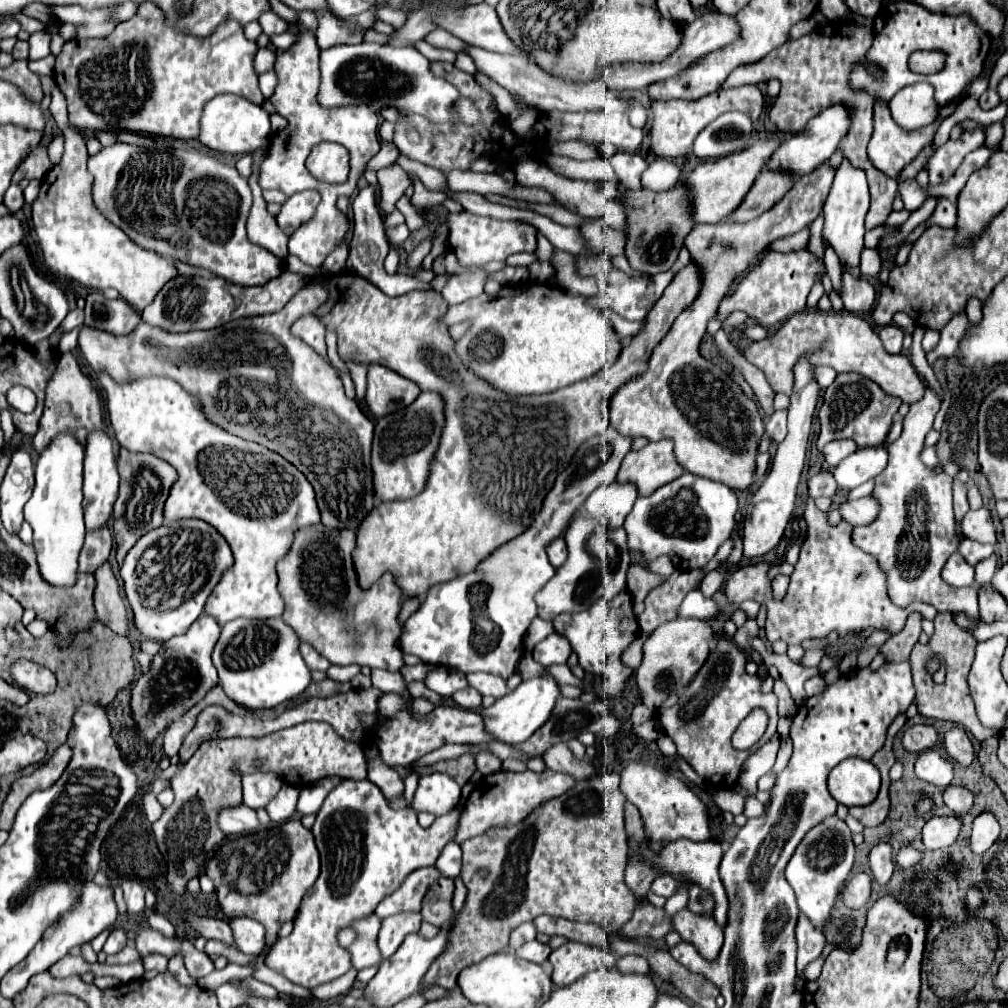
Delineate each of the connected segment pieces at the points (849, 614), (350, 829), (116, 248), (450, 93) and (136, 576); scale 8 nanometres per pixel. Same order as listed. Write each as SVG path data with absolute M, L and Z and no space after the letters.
M811 499L805 507L803 519L808 524L807 535L785 599L777 601L771 595L771 581L767 579L769 563L739 567L727 579L725 595L729 603L739 605L741 599L753 599L767 605L767 639L771 643L777 639L783 639L789 645L803 643L811 637L827 637L833 629L839 631L839 635L845 635L851 629L889 629L897 633L905 627L907 615L914 611L933 621L937 611L932 605L914 603L905 609L893 605L887 595L887 575L883 575L883 569L869 553L853 545L853 527L849 523L841 521L837 527L831 527L827 515L821 513Z
M369 779L365 781L343 781L339 783L325 799L321 813L317 813L317 821L313 827L313 835L317 841L317 849L321 855L321 873L315 881L315 885L309 889L309 893L303 897L301 907L295 917L295 927L291 935L283 937L277 941L273 951L267 955L267 965L281 975L285 975L289 981L313 989L317 985L323 985L327 981L333 981L347 973L351 969L351 953L339 945L337 933L345 927L351 927L355 921L371 915L385 899L385 895L391 895L409 873L421 867L431 867L435 865L441 849L445 847L447 841L451 841L457 833L459 827L459 817L461 817L463 805L459 805L455 811L437 817L431 827L423 829L417 823L417 813L413 809L399 809L393 811L387 805L387 799L383 797L381 789L371 783Z
M53 87L49 111L63 131L65 153L61 163L43 177L41 191L33 201L33 223L45 263L51 271L71 277L85 287L99 291L107 287L117 289L119 295L141 313L143 307L147 307L163 289L163 285L179 275L179 271L169 259L131 243L131 239L127 239L119 227L109 223L109 219L93 205L93 179L87 171L89 153L85 149L85 139L79 131L69 127L65 99L57 87Z
M357 43L357 45L335 45L319 53L321 67L321 89L319 103L325 107L367 103L373 111L383 107L395 107L409 113L425 115L435 123L461 121L467 125L483 123L479 111L467 99L459 99L459 91L429 71L429 61L413 47L389 47L377 43Z
M181 519L143 535L127 553L121 567L125 597L141 639L167 641L183 635L203 613L205 601L219 581L221 571L231 563L231 547L223 535L201 519Z

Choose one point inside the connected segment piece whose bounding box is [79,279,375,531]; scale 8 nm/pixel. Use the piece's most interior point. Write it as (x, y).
(300, 411)

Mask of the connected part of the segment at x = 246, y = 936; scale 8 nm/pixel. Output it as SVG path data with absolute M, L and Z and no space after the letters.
M235 917L229 921L233 943L241 953L259 955L265 947L265 929L261 923L249 917Z

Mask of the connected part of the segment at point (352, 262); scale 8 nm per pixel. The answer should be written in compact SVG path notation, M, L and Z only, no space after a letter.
M365 187L357 193L355 201L353 201L353 213L355 213L355 229L353 229L353 239L351 239L351 247L349 247L349 257L347 257L347 267L369 279L373 285L377 285L381 291L385 291L387 295L395 297L395 295L403 295L407 291L425 291L425 289L433 289L431 283L425 283L421 279L417 279L409 274L400 274L400 278L391 277L385 269L383 269L383 259L389 251L389 243L385 239L385 231L383 231L383 217L381 211L375 203L375 187Z

